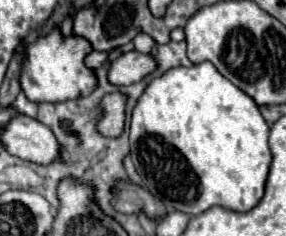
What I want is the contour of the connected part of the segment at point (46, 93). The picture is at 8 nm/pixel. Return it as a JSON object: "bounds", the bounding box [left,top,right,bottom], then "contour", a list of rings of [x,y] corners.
{"bounds":[22,30,96,102],"contour":[[[60,30],[50,32],[50,36],[36,36],[26,40],[30,44],[30,52],[26,52],[26,68],[22,68],[22,90],[28,100],[40,102],[64,102],[78,96],[86,96],[96,86],[96,76],[92,70],[84,66],[84,56],[92,50],[86,40],[78,40],[78,36],[62,38]]]}

